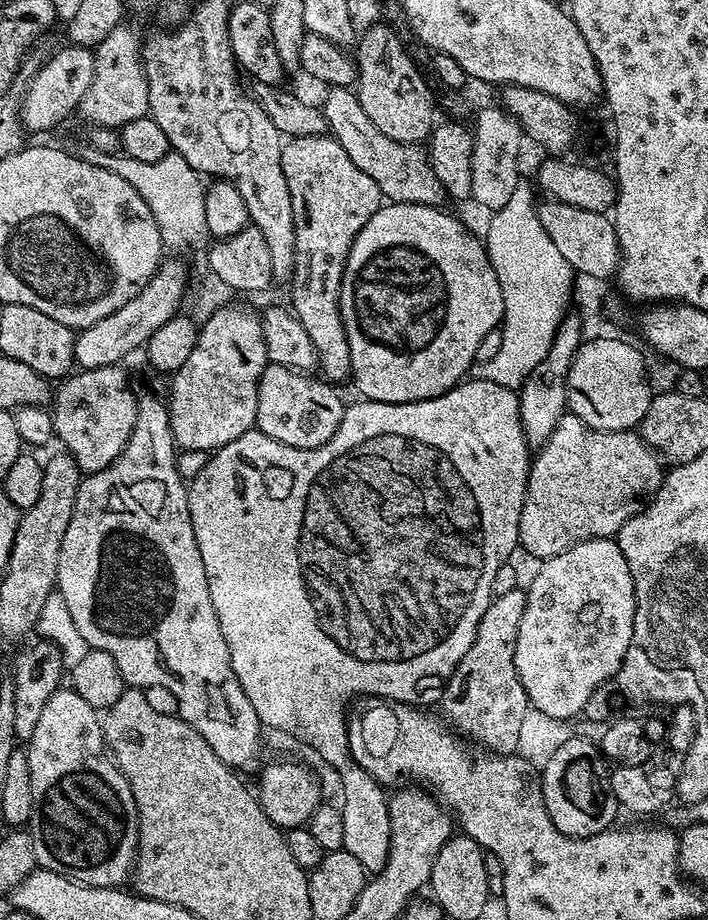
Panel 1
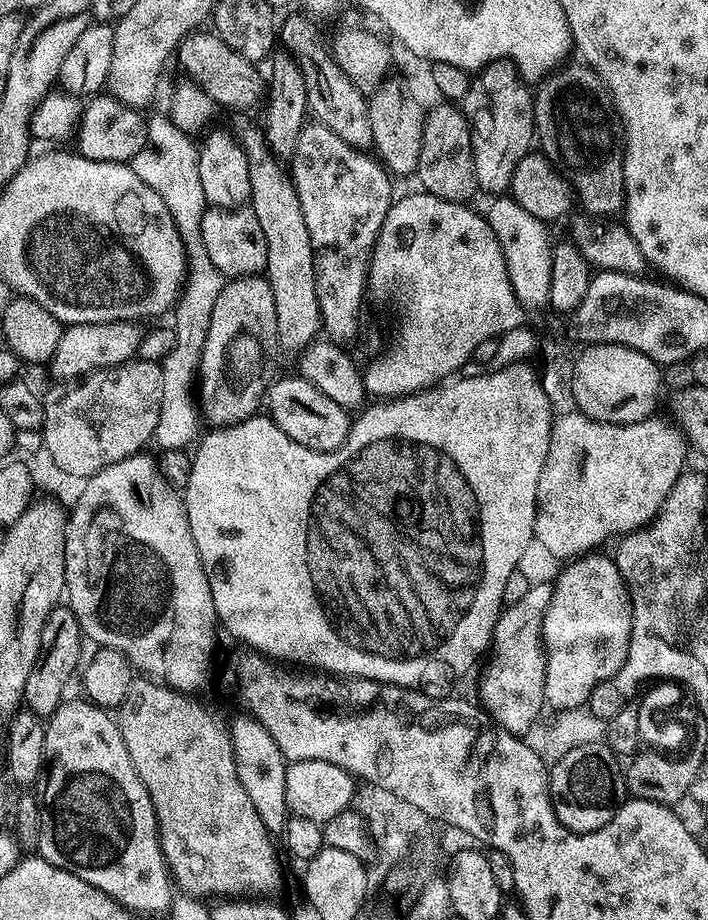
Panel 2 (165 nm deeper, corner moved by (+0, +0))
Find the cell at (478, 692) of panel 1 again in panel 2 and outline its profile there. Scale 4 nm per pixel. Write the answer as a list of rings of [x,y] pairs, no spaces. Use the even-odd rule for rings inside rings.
[[[533,584],[525,587],[525,592],[517,598],[516,601],[509,603],[507,607],[501,611],[496,629],[492,632],[491,651],[496,651],[496,657],[492,660],[492,665],[484,672],[484,681],[480,684],[480,696],[483,707],[489,716],[496,721],[500,727],[511,732],[513,736],[523,737],[532,728],[533,724],[541,719],[542,713],[545,711],[546,701],[546,666],[548,658],[544,646],[544,619],[546,612],[550,606],[552,598],[552,584]]]

